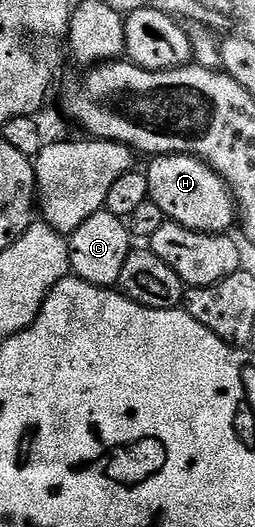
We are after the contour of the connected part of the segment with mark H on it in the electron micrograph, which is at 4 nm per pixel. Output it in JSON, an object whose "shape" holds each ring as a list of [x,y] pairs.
{"shape":[[[169,154],[157,156],[151,161],[152,165],[146,168],[148,177],[148,198],[158,202],[162,214],[171,223],[181,224],[190,230],[199,232],[219,232],[221,234],[231,233],[238,220],[236,201],[232,199],[227,184],[208,164],[203,164],[196,156],[185,156],[183,154]]]}

